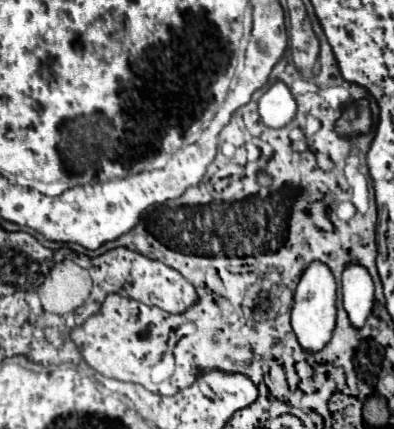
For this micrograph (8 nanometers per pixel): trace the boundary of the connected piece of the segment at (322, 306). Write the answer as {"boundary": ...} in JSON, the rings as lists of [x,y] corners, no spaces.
{"boundary":[[[318,260],[310,262],[302,272],[298,288],[294,292],[294,308],[292,308],[292,328],[298,336],[298,342],[308,352],[322,350],[334,330],[336,324],[336,280],[330,268]]]}

